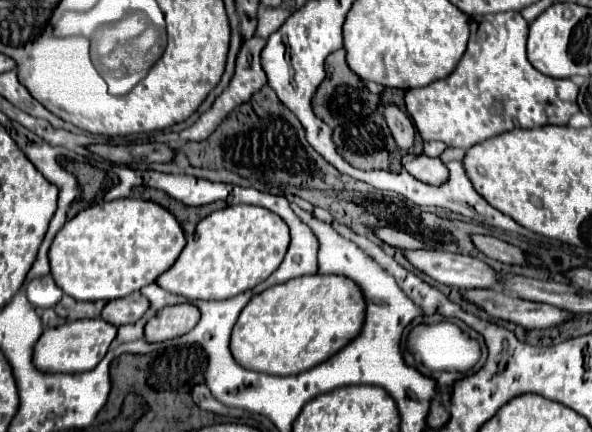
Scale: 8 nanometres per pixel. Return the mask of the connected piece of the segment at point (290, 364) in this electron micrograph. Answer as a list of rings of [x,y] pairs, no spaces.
[[[302,275],[262,291],[242,309],[230,339],[238,365],[270,373],[298,375],[342,351],[360,335],[366,319],[362,289],[342,275]]]

